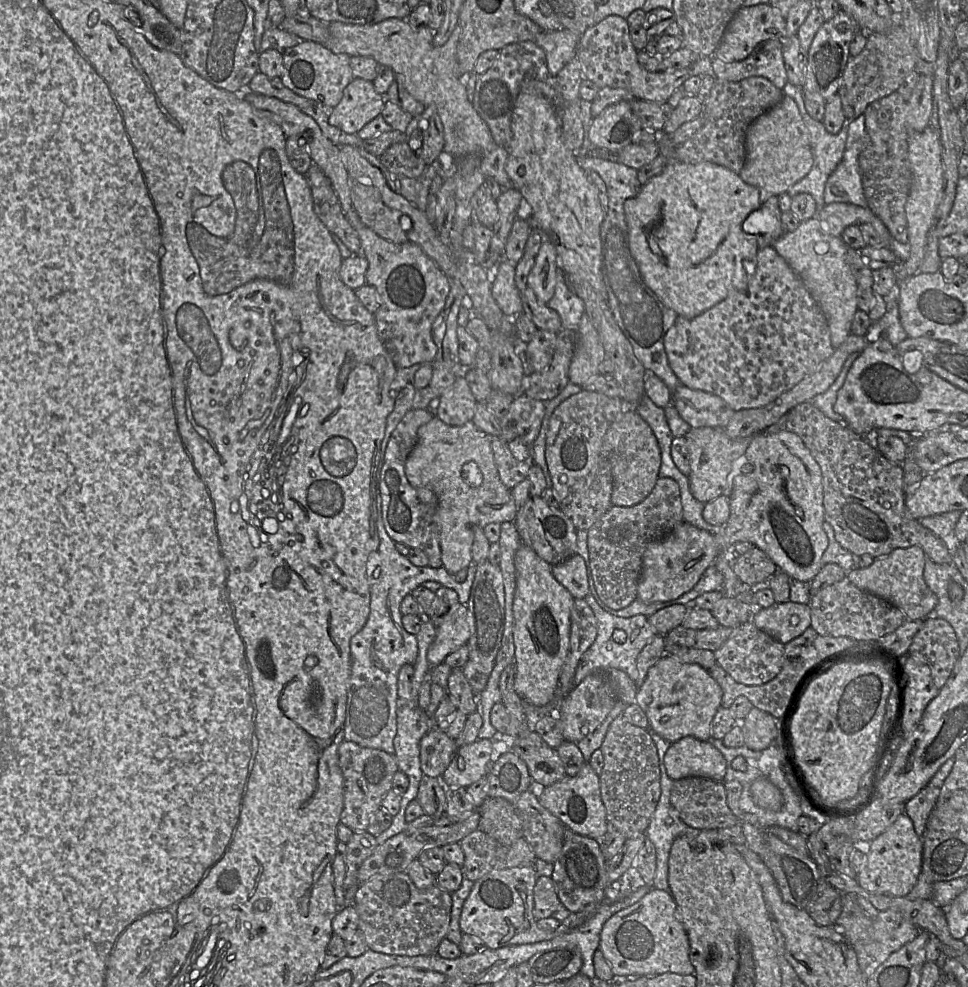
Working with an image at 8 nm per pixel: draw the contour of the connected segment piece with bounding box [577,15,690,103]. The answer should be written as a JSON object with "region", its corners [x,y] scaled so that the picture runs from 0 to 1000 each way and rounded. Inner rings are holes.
{"region":[[[629,15],[617,24],[608,27],[600,36],[597,45],[597,62],[602,78],[624,88],[644,89],[653,94],[656,100],[680,104],[690,103],[695,93],[705,89],[713,78],[713,69],[696,73],[670,73],[658,61],[659,52],[654,47],[648,20]]]}

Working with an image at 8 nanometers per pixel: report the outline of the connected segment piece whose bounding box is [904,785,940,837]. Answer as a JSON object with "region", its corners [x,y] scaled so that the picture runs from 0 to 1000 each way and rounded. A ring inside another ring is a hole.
{"region":[[[957,795],[935,814],[934,824],[942,831],[945,843],[949,848],[955,845],[970,804],[971,798]]]}

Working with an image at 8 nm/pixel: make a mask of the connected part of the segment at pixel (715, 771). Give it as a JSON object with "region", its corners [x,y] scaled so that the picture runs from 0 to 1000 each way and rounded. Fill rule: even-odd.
{"region":[[[710,746],[693,753],[686,766],[690,786],[695,790],[711,787],[727,787],[746,791],[750,783],[750,771],[732,751]]]}

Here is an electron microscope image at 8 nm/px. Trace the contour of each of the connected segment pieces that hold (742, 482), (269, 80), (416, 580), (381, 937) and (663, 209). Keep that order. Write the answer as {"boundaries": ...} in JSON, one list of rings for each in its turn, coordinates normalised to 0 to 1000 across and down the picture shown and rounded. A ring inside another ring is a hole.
{"boundaries":[[[[808,434],[788,437],[777,442],[769,461],[757,468],[754,523],[743,540],[733,540],[706,528],[688,543],[670,550],[663,564],[663,576],[658,592],[658,606],[665,611],[687,610],[712,600],[741,563],[755,557],[760,549],[773,548],[789,558],[819,588],[837,591],[849,575],[849,563],[855,554],[850,536],[850,485],[848,473],[829,445]]],[[[268,72],[261,77],[255,88],[261,94],[286,99],[294,104],[303,105],[309,110],[327,106],[322,101],[314,99],[293,87],[288,78],[278,78]]],[[[395,517],[389,524],[392,555],[384,559],[379,568],[379,585],[382,592],[382,621],[376,635],[362,649],[363,679],[358,693],[357,727],[355,744],[357,751],[373,757],[408,763],[407,747],[410,743],[410,692],[411,683],[418,673],[428,673],[432,665],[430,644],[420,640],[415,632],[414,610],[430,595],[440,589],[450,589],[468,597],[475,612],[481,613],[490,589],[492,572],[482,574],[482,586],[473,591],[457,573],[447,575],[429,573],[421,564],[409,556],[408,549],[401,542]]],[[[419,883],[387,887],[372,897],[366,910],[366,919],[370,925],[370,942],[376,947],[380,961],[401,968],[446,968],[464,942],[467,906],[451,896],[432,901]]],[[[689,161],[689,166],[684,175],[674,179],[668,185],[662,187],[659,198],[655,201],[648,202],[645,206],[647,225],[650,232],[651,256],[659,270],[665,287],[680,300],[687,310],[696,314],[700,320],[711,323],[723,319],[747,305],[753,299],[771,294],[774,286],[774,279],[776,279],[781,272],[784,249],[783,238],[769,235],[767,228],[769,223],[777,215],[783,213],[786,208],[784,191],[772,186],[767,182],[763,176],[748,168],[736,164],[712,166],[697,161]],[[774,264],[780,264],[780,270],[773,278]]]]}

